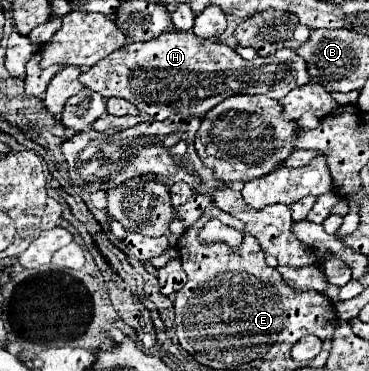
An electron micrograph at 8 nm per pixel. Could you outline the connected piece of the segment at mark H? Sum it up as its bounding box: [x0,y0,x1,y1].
[79,30,311,120]

